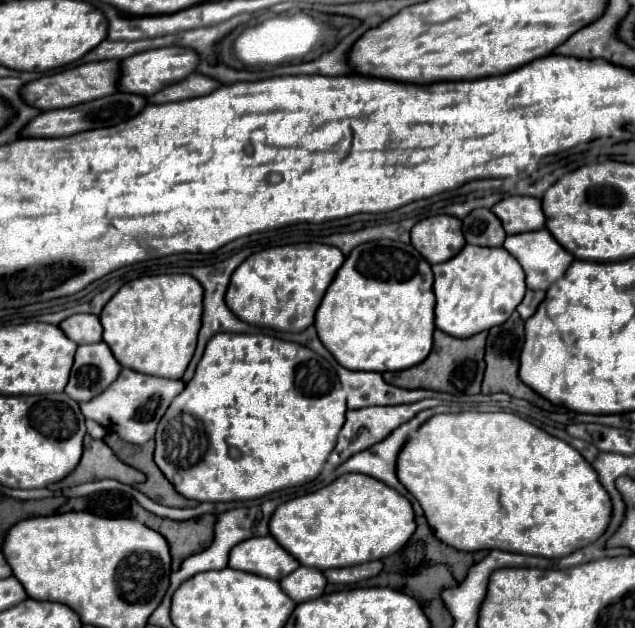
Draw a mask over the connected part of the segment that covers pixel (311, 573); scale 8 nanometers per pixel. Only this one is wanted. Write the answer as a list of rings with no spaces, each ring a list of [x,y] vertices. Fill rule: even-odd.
[[[299,567],[297,571],[289,573],[285,579],[279,581],[281,589],[295,601],[301,603],[305,599],[315,599],[317,595],[323,595],[323,589],[327,585],[327,579],[319,569],[313,567]]]

